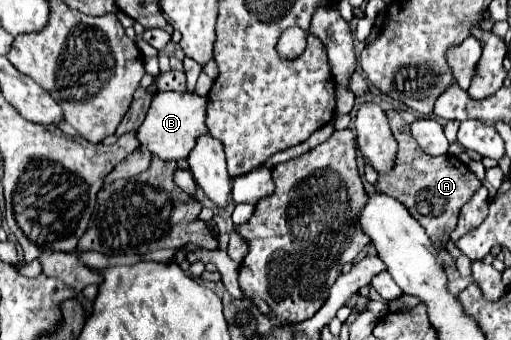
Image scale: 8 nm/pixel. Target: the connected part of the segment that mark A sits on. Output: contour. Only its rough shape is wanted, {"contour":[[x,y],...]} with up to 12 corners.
{"contour":[[398,111],[398,155],[374,191],[396,197],[440,251],[480,179],[430,157]]}

